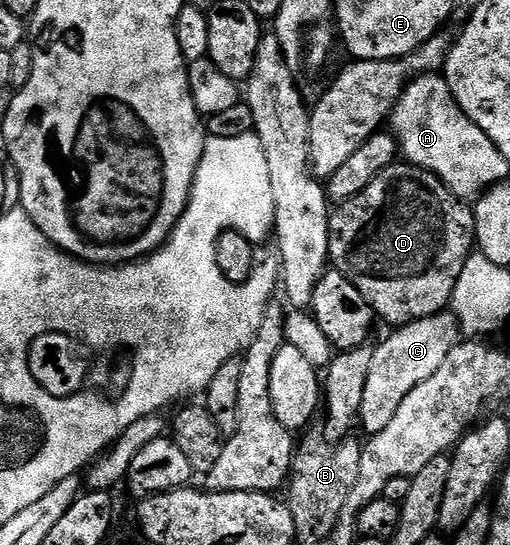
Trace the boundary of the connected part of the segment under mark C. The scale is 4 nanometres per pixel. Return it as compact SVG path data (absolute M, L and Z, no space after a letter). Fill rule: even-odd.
M442 314L430 315L428 319L418 319L403 327L395 327L392 335L375 347L373 366L369 369L369 381L365 385L365 397L361 401L358 418L368 436L381 433L381 429L393 421L393 413L397 413L401 401L405 401L405 397L409 397L409 393L413 393L421 381L429 381L429 377L437 373L437 368L455 348L456 324L450 318L443 318Z

